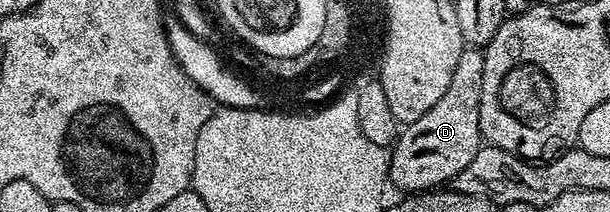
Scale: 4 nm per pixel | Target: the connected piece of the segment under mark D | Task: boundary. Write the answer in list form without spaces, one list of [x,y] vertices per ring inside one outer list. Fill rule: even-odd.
[[[466,48],[458,60],[458,68],[454,68],[454,77],[450,80],[450,88],[442,95],[442,100],[426,112],[417,122],[409,122],[403,127],[390,150],[388,176],[391,185],[397,186],[400,192],[427,192],[433,188],[443,187],[451,183],[474,160],[474,156],[482,145],[480,132],[480,93],[482,92],[482,72],[484,71],[484,51],[480,48]]]

